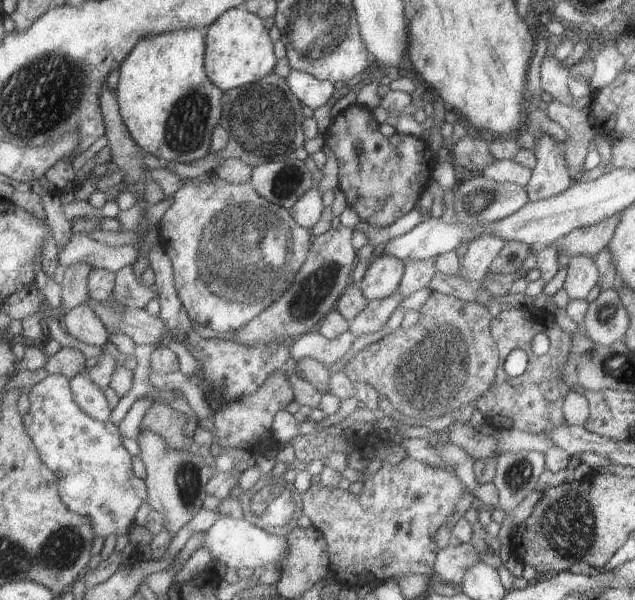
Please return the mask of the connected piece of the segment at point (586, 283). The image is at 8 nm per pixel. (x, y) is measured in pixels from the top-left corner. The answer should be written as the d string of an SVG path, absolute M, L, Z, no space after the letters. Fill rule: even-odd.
M574 256L566 260L567 276L562 288L570 299L586 299L588 292L600 280L600 274L594 258Z

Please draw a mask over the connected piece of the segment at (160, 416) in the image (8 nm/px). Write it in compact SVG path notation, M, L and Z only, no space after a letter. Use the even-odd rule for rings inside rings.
M153 401L152 407L138 425L138 430L148 428L164 438L170 448L181 450L185 447L182 430L186 421L186 414Z

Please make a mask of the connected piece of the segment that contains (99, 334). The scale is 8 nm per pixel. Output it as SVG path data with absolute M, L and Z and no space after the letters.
M82 303L64 314L64 328L68 335L84 344L104 346L107 344L109 332L104 323L96 316L96 312Z

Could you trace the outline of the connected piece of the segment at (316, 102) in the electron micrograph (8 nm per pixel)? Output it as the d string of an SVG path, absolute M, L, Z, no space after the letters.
M292 69L286 80L288 88L291 88L299 100L312 110L324 106L336 90L333 82L318 80L304 71Z

